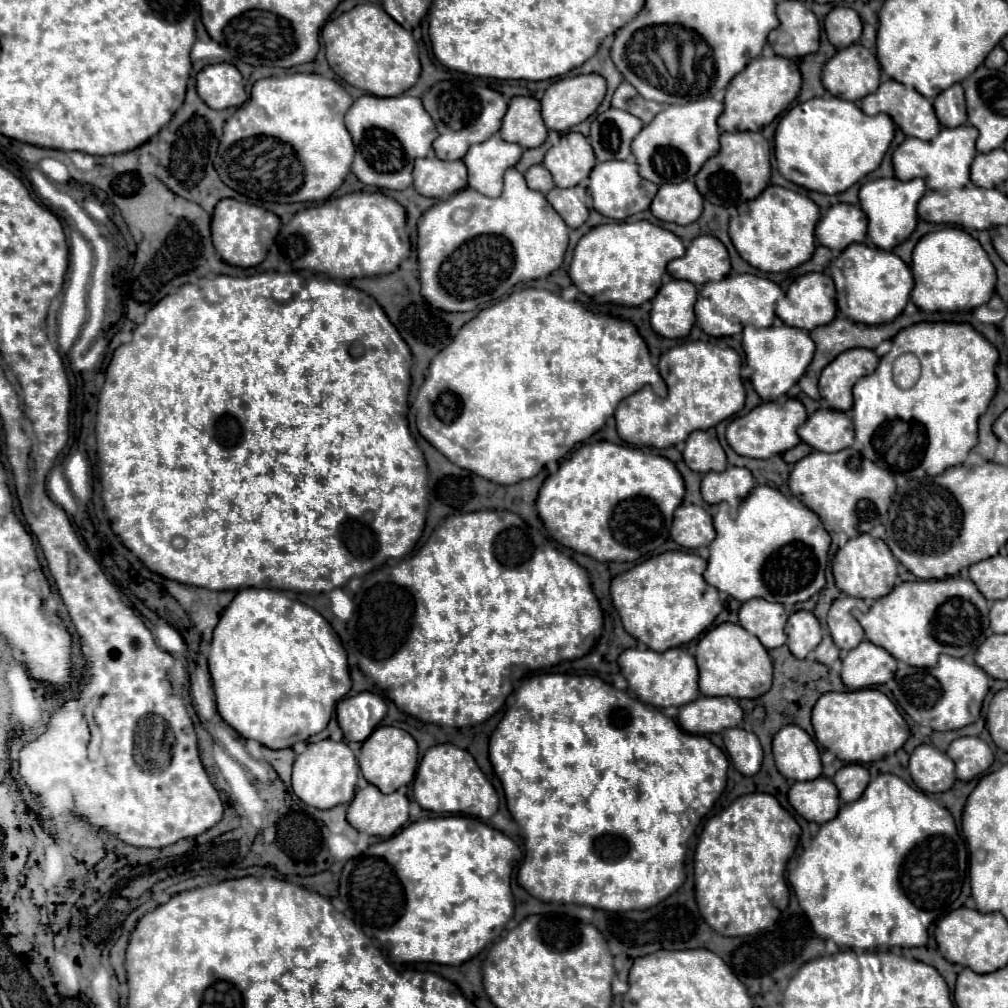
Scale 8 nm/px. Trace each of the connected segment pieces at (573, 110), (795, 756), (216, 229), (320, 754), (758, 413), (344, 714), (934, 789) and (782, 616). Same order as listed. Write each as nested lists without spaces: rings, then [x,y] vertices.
[[[589,73],[589,75],[577,75],[577,77],[563,77],[555,83],[549,85],[549,89],[545,91],[543,99],[541,99],[541,107],[543,107],[543,121],[549,129],[553,131],[567,131],[573,125],[583,123],[591,113],[597,111],[597,107],[601,105],[603,97],[605,97],[605,79],[597,73]]]
[[[785,725],[773,737],[772,751],[775,765],[785,779],[791,781],[811,781],[813,777],[821,777],[821,755],[813,739],[799,725]]]
[[[221,199],[215,207],[211,221],[211,239],[221,259],[227,261],[229,265],[255,267],[265,259],[269,245],[273,245],[279,233],[279,227],[281,227],[279,217],[263,207],[241,203],[235,199]]]
[[[319,741],[307,745],[307,751],[301,753],[293,763],[293,793],[307,805],[317,809],[331,809],[339,803],[349,803],[355,795],[359,765],[353,751],[347,743],[339,741]]]
[[[781,399],[781,401],[765,401],[751,409],[743,417],[735,417],[727,427],[727,441],[737,455],[753,457],[753,459],[769,459],[773,455],[781,455],[801,443],[797,429],[807,421],[807,411],[797,399]]]
[[[369,691],[357,693],[355,697],[345,697],[337,703],[337,721],[345,733],[345,741],[365,741],[373,733],[373,729],[377,729],[385,713],[387,713],[387,705],[383,697]]]
[[[919,745],[911,753],[909,771],[915,785],[925,793],[941,793],[955,783],[953,761],[933,745]]]
[[[751,599],[745,601],[739,609],[739,623],[749,633],[753,633],[765,649],[781,647],[787,641],[783,631],[789,613],[783,605],[771,603],[765,599]]]

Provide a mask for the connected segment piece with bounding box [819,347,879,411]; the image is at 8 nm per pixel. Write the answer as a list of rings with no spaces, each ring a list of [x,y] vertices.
[[[847,349],[835,361],[831,361],[819,379],[821,397],[831,409],[849,411],[853,407],[853,385],[859,377],[875,371],[879,357],[871,349]]]

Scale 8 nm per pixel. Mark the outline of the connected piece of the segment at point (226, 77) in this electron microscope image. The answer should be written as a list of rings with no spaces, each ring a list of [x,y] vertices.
[[[215,63],[197,73],[197,93],[211,109],[239,107],[247,101],[243,75],[235,65]]]

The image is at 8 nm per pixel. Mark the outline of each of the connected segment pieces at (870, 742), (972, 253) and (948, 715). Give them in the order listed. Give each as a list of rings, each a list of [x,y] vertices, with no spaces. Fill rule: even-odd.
[[[877,689],[823,693],[813,707],[817,741],[845,763],[871,763],[903,747],[909,727],[889,697]]]
[[[945,227],[921,237],[913,249],[911,271],[915,277],[911,299],[923,311],[971,311],[991,299],[997,281],[995,267],[979,241],[959,227]]]
[[[941,657],[937,667],[933,669],[917,669],[899,663],[899,669],[895,673],[895,679],[889,683],[889,689],[899,707],[915,723],[927,725],[933,731],[951,731],[979,719],[983,699],[989,691],[989,677],[975,663],[967,663],[957,657]]]

